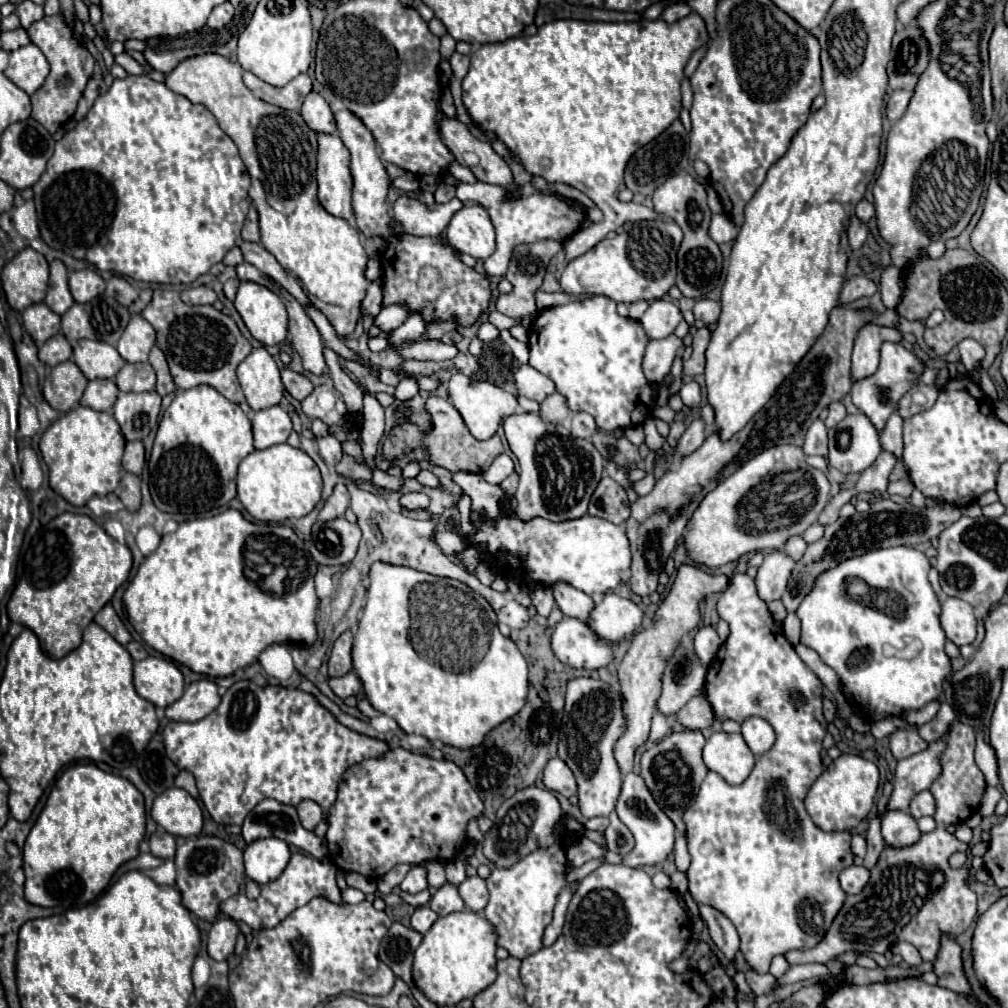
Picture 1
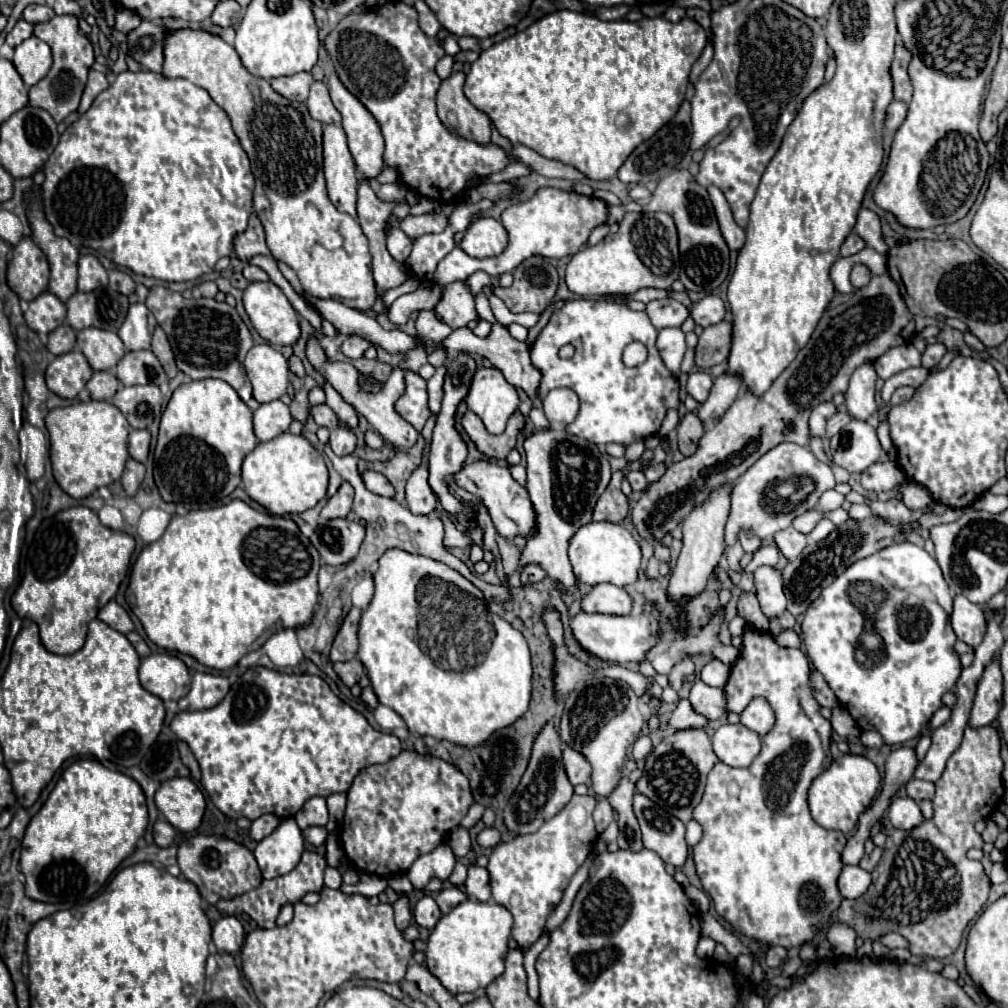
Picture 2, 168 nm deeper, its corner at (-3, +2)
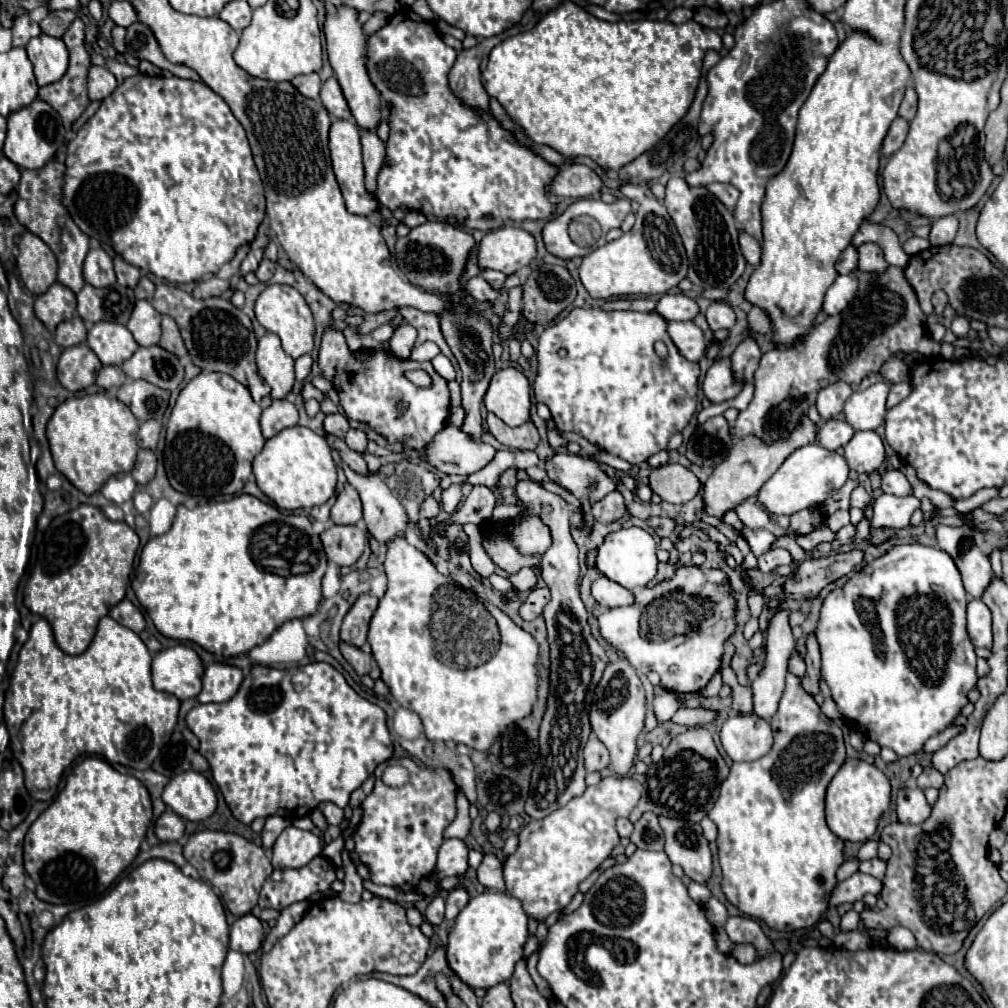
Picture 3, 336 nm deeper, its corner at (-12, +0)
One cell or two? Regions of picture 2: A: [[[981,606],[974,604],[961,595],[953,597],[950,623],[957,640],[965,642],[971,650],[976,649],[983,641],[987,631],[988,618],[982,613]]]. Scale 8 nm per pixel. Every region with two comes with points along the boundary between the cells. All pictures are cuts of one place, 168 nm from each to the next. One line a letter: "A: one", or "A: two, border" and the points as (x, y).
A: one

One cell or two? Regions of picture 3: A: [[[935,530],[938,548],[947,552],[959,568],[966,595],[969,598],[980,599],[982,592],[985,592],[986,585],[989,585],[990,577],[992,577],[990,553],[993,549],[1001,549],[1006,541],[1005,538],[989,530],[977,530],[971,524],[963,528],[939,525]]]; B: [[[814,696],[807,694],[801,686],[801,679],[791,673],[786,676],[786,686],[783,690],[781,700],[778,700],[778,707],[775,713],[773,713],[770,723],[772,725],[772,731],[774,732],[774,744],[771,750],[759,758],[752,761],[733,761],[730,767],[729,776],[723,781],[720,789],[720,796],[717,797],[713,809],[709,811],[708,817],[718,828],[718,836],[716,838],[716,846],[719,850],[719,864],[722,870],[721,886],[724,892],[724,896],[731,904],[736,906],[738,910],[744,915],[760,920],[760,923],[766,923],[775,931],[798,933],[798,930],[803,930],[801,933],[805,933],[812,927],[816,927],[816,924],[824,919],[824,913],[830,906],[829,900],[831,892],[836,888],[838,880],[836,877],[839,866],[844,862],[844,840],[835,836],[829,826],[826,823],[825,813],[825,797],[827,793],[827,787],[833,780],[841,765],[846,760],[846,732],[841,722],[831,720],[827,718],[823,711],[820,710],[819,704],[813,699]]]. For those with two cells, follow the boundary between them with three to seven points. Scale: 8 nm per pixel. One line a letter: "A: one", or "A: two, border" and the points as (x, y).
A: one
B: one

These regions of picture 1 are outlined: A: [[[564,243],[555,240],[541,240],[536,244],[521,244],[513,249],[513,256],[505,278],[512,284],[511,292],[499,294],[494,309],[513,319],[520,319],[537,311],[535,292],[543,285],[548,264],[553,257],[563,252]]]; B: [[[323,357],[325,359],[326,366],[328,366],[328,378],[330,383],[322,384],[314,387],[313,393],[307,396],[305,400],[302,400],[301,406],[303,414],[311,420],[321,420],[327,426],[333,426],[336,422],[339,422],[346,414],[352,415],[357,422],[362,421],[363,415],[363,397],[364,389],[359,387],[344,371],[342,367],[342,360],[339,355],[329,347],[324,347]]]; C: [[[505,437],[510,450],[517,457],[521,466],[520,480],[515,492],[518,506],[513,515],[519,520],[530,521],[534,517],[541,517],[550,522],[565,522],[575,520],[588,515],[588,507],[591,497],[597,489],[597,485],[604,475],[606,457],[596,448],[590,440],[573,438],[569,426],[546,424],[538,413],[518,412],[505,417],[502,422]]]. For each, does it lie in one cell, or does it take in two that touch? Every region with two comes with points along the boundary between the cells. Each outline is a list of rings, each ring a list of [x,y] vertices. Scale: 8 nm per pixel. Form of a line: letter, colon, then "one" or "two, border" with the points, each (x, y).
A: one
B: two, border (330, 382), (342, 399), (347, 413)
C: one

